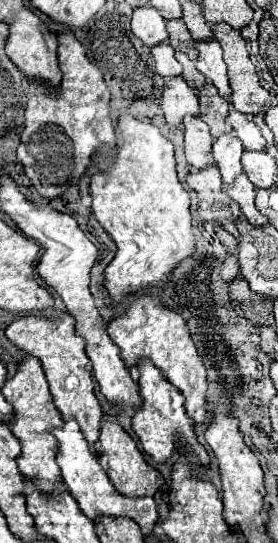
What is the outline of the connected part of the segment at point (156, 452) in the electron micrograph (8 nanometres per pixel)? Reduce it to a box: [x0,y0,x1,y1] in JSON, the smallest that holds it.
[133,360,209,466]

